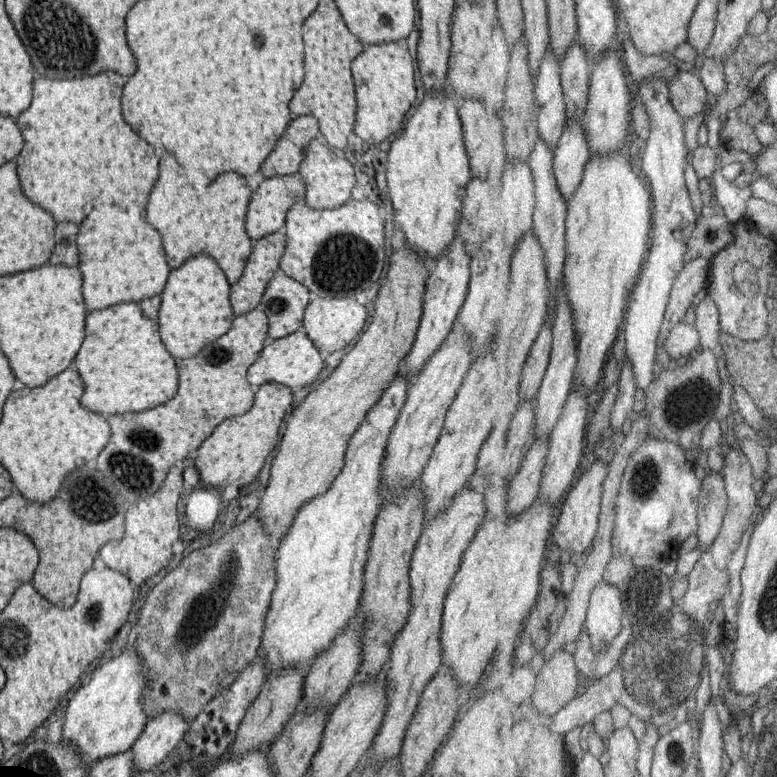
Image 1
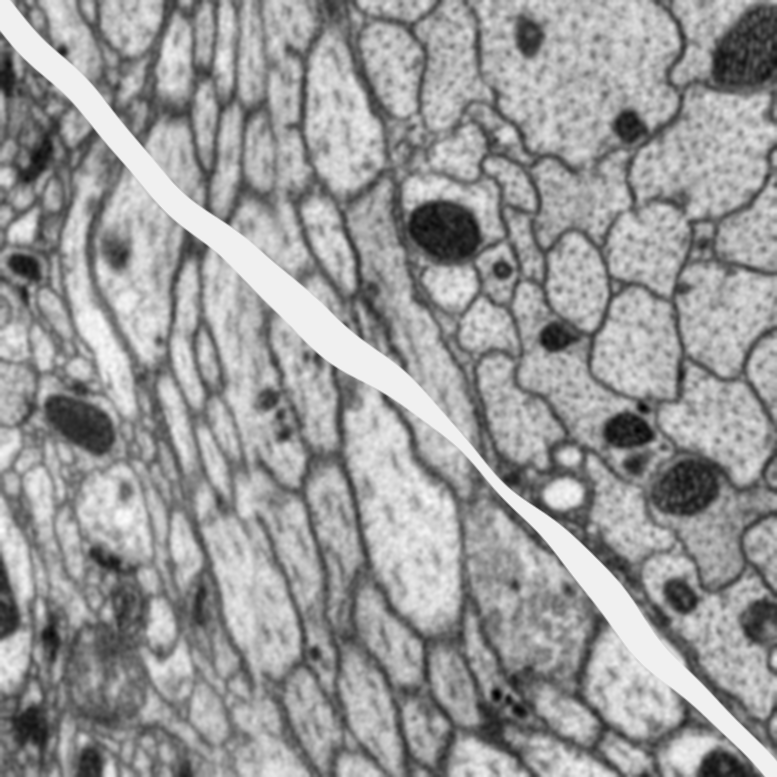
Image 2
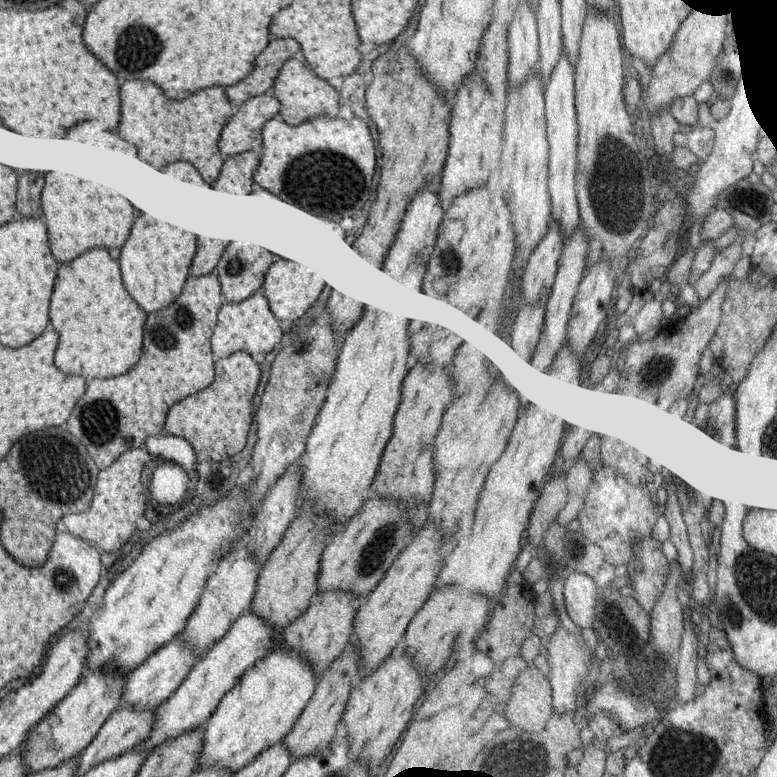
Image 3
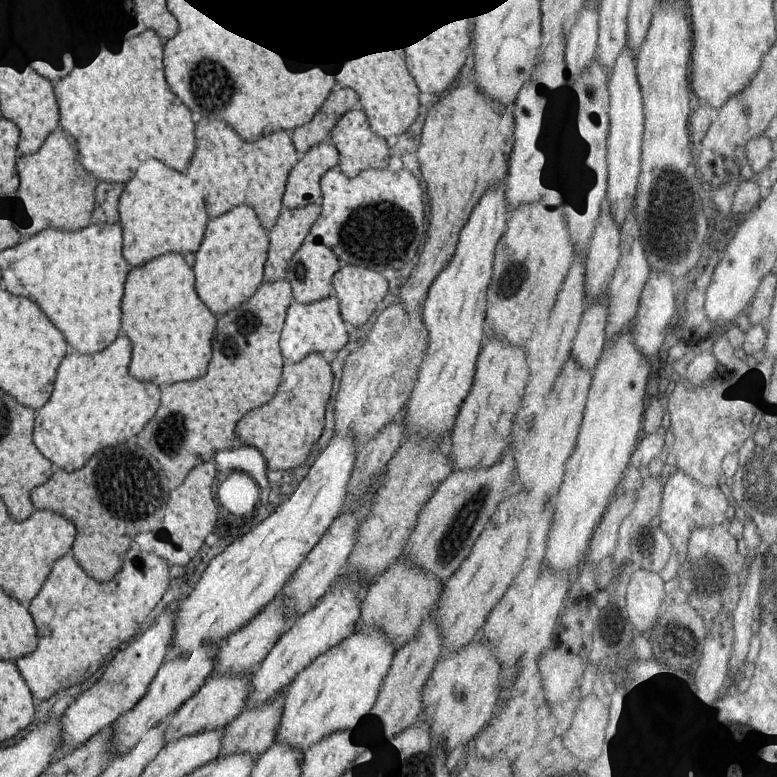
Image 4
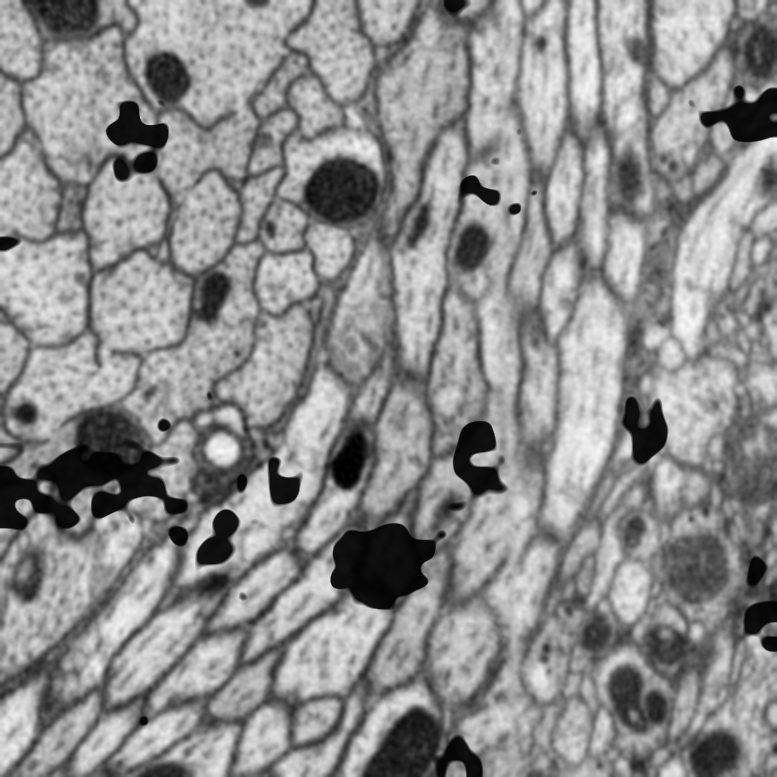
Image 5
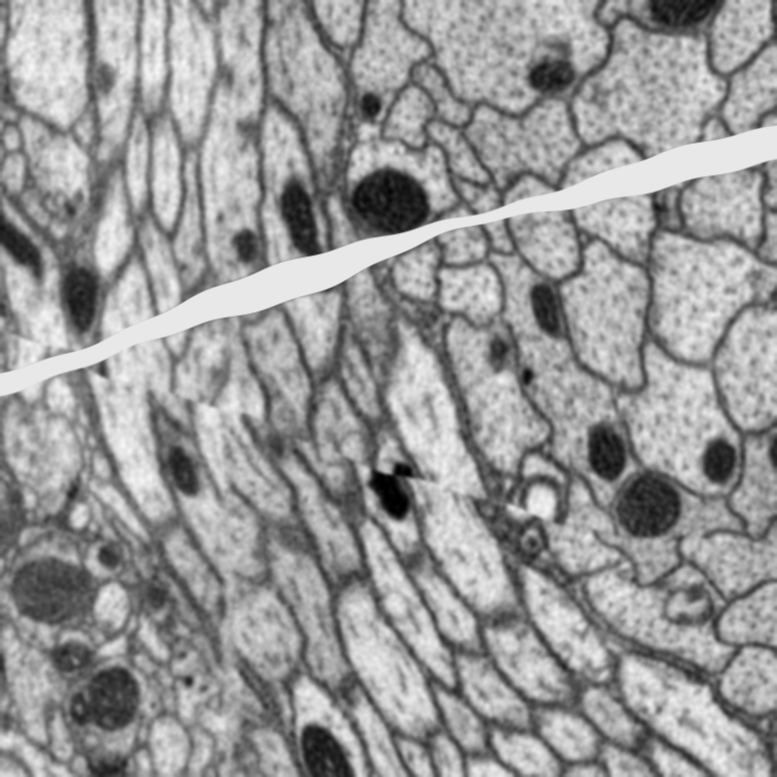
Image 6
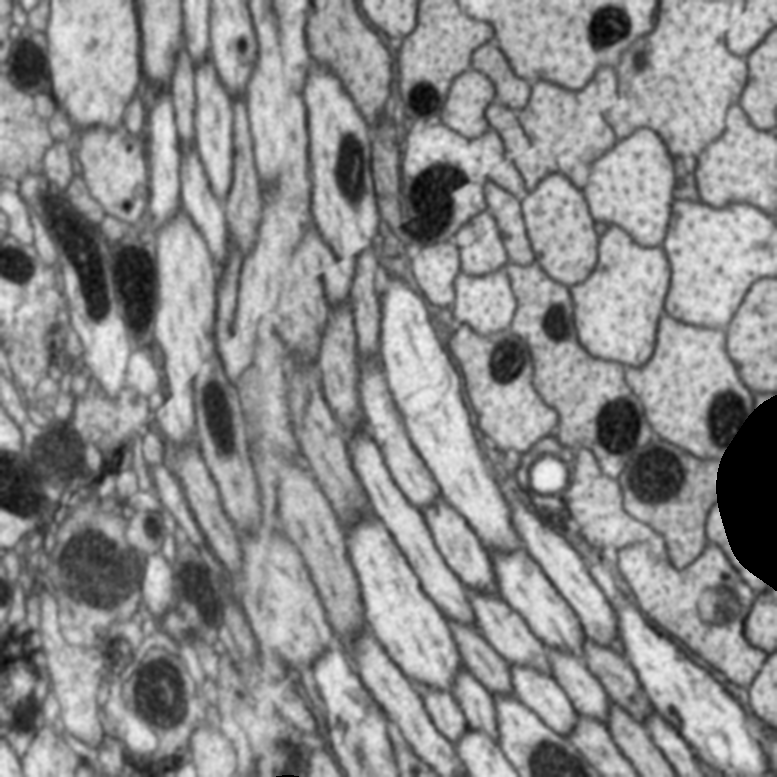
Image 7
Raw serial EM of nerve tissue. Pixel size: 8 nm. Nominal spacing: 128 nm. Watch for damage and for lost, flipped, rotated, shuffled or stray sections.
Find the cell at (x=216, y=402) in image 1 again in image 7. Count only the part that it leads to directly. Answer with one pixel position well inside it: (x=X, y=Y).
(x=597, y=411)

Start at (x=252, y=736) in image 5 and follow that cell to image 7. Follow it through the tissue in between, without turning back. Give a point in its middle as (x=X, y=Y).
(x=478, y=706)

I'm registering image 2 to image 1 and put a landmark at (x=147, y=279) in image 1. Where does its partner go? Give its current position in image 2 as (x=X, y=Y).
(x=621, y=272)

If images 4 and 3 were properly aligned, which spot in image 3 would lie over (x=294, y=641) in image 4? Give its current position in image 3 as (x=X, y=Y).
(x=227, y=639)

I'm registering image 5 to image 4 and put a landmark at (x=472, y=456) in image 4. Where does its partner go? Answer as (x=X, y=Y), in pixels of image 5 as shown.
(x=440, y=453)

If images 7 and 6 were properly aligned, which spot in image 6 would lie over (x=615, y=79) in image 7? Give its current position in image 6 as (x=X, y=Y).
(x=557, y=95)

